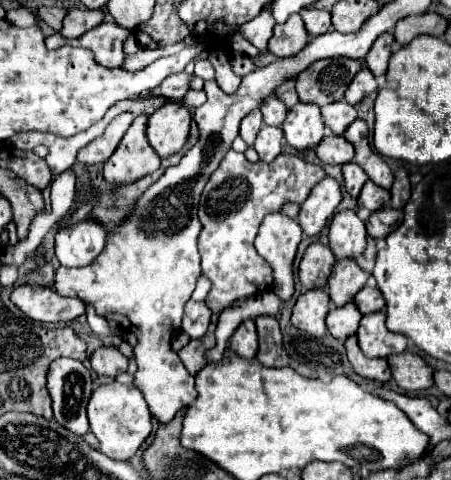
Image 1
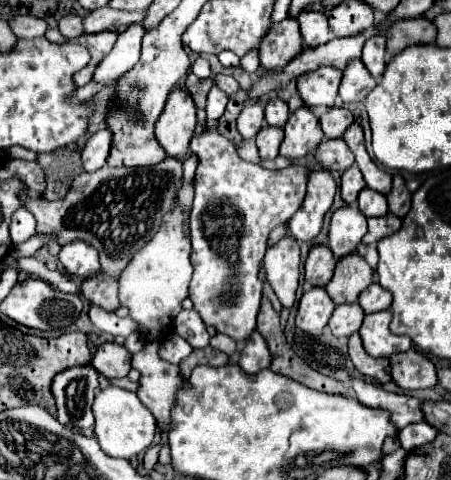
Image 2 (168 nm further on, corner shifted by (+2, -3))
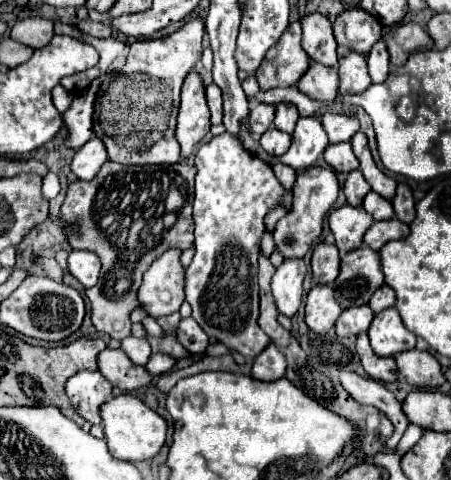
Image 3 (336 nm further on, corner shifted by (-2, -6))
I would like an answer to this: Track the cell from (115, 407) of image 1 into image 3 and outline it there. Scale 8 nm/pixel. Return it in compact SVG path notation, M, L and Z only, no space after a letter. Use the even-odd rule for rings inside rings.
M120 394L112 400L108 400L102 406L102 422L104 422L104 434L108 440L110 454L114 458L120 458L126 462L152 460L160 452L160 448L164 446L166 436L168 436L166 420L160 414L156 414L152 408L148 408L134 394Z

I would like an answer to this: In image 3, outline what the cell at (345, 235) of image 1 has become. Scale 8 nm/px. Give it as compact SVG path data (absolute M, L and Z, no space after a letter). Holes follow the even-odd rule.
M344 204L328 216L328 226L336 236L336 246L342 254L362 246L364 232L372 226L374 218L364 208L354 208Z

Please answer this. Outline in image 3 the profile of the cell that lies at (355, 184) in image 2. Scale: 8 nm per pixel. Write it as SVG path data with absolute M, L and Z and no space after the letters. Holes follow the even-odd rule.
M354 170L348 174L346 182L344 182L344 194L350 206L362 206L364 196L370 192L370 184L366 182L366 178L362 178L360 170Z

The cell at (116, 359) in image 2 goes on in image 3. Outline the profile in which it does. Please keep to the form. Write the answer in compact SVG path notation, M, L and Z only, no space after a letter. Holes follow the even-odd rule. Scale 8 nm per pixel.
M106 348L98 358L98 370L112 386L120 388L122 392L134 392L138 388L148 386L152 380L148 370L144 366L136 366L134 362L130 362L124 350Z

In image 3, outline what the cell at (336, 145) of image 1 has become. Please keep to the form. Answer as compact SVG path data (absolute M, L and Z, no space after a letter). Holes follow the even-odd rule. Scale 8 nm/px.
M342 142L342 144L330 144L324 152L324 160L328 162L328 166L336 172L352 172L358 168L358 160L352 152L350 142Z

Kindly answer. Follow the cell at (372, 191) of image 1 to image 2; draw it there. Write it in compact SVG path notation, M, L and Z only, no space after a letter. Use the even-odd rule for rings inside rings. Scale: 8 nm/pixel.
M362 189L358 195L358 205L360 211L366 217L382 217L388 213L388 205L386 205L386 195L374 191L374 189Z

